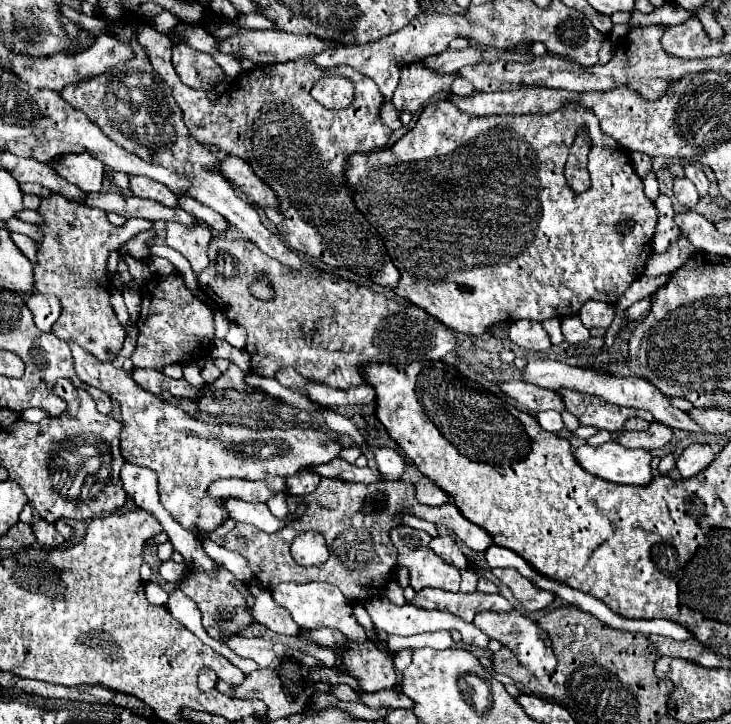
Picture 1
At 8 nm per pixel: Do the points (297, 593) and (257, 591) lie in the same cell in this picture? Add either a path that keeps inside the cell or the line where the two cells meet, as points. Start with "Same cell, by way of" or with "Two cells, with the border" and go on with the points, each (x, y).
Two cells, with the border (271, 589), (273, 599), (277, 602), (277, 605), (282, 605), (288, 610), (292, 615), (293, 621), (301, 629)

